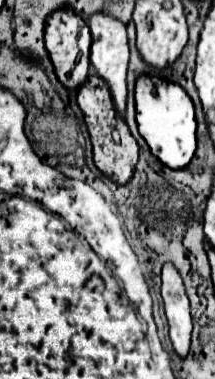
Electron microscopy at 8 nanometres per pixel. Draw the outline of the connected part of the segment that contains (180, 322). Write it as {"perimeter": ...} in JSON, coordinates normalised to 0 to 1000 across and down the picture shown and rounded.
{"perimeter":[[[805,697],[758,702],[758,755],[749,781],[767,797],[767,828],[786,850],[786,887],[833,945],[870,945],[879,902],[888,902],[888,828],[879,828],[879,786],[860,776],[851,739]]]}

